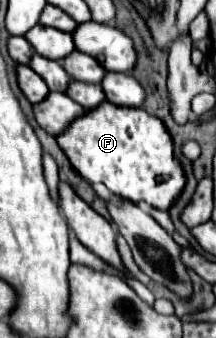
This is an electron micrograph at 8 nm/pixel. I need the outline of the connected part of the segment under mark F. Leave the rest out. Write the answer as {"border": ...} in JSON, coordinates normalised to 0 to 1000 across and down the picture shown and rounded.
{"border":[[[486,302],[486,314],[468,314],[468,325],[440,331],[403,331],[394,349],[356,349],[356,361],[301,391],[282,396],[282,408],[264,408],[273,432],[292,438],[292,450],[310,456],[329,491],[421,544],[477,544],[495,550],[495,562],[532,580],[560,580],[597,598],[681,598],[690,609],[727,615],[727,621],[782,621],[819,586],[847,574],[866,527],[847,509],[838,479],[810,467],[810,426],[801,426],[801,402],[773,391],[764,367],[718,349],[690,343],[662,320],[560,320],[560,314],[523,314],[514,302]]]}

